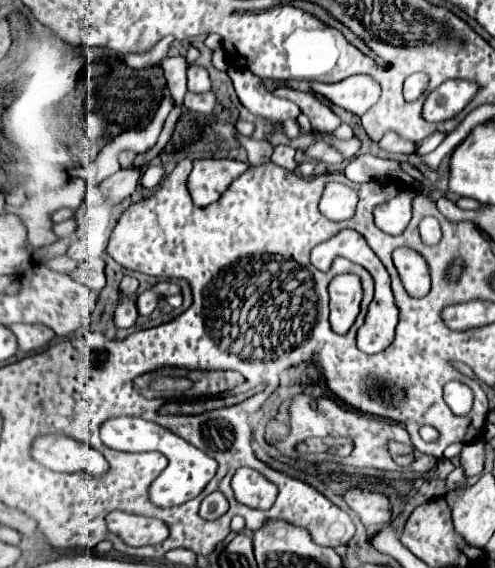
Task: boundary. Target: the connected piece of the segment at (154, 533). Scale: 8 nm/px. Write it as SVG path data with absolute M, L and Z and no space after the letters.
M114 510L106 516L106 522L108 530L120 536L128 546L150 546L168 538L168 526L158 518L152 520L146 516Z

